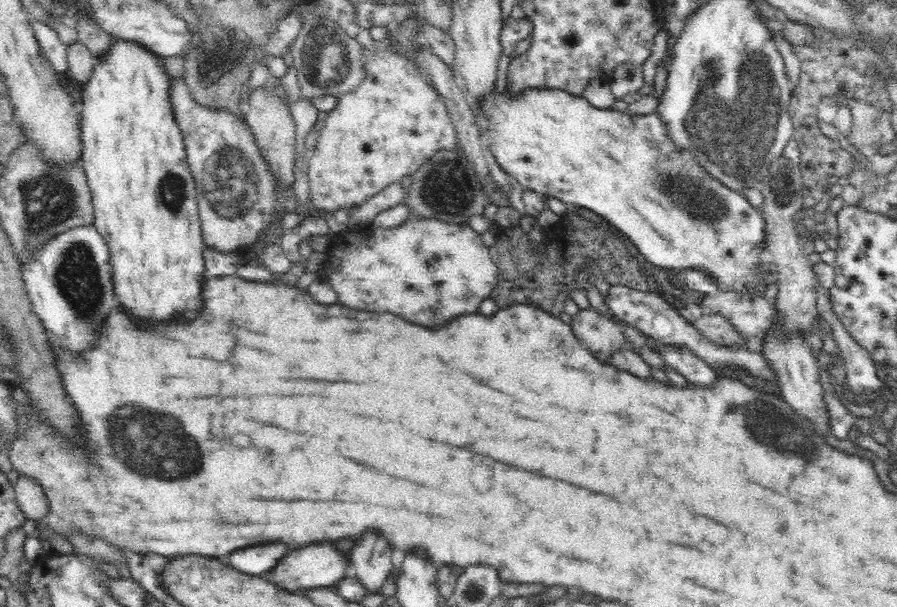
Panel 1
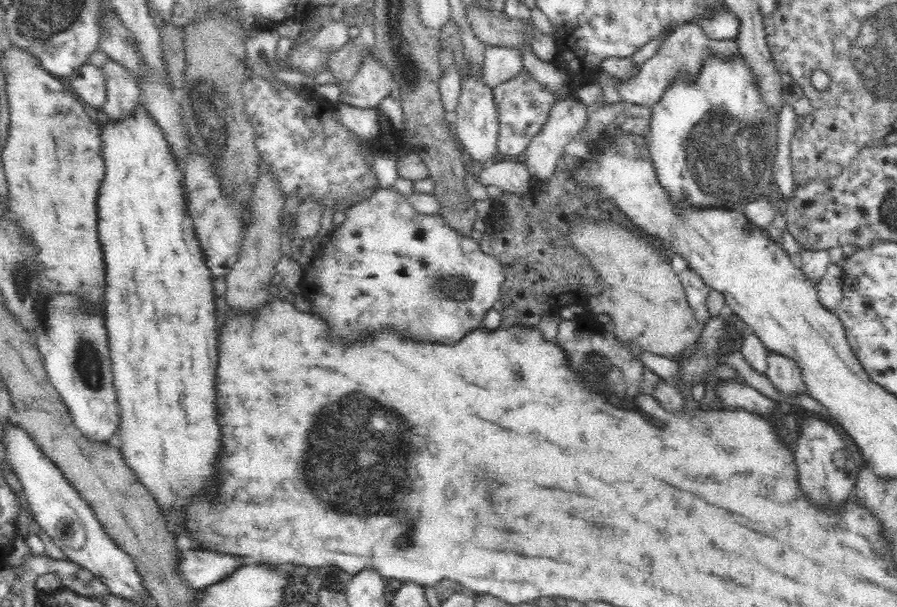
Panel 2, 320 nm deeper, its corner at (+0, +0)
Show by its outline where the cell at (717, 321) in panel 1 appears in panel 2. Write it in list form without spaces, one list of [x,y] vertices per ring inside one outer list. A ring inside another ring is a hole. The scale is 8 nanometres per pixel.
[[[586,223],[584,225],[578,225],[571,236],[571,241],[579,250],[581,250],[584,254],[587,254],[595,268],[599,271],[599,274],[603,280],[605,280],[608,284],[610,284],[610,288],[606,289],[603,294],[599,297],[598,300],[594,300],[589,306],[587,306],[587,310],[592,312],[592,314],[602,314],[608,313],[612,315],[612,318],[615,322],[614,328],[614,336],[620,340],[625,346],[628,346],[630,349],[640,348],[642,350],[649,351],[651,353],[657,355],[663,355],[666,357],[674,356],[676,352],[682,352],[684,348],[688,348],[688,346],[692,346],[694,343],[698,343],[702,338],[704,332],[706,332],[706,322],[700,322],[698,317],[694,314],[692,308],[688,304],[684,289],[682,288],[682,283],[680,283],[680,279],[678,278],[677,273],[672,269],[672,265],[665,259],[665,253],[662,250],[659,250],[658,247],[652,245],[652,243],[648,243],[644,238],[637,236],[636,233],[631,233],[630,231],[624,231],[624,229],[618,229],[616,226],[612,226],[612,224],[606,225],[606,223],[598,223],[594,225],[594,223]]]

